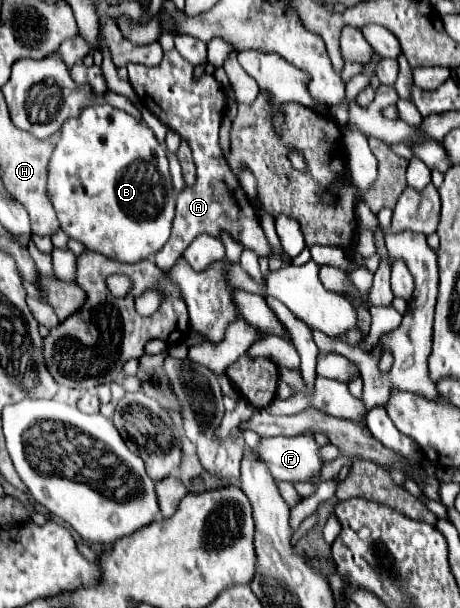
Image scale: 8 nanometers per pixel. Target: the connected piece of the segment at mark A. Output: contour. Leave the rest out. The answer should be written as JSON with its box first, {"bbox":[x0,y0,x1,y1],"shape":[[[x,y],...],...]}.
{"bbox":[128,49,272,271],"shape":[[[172,49],[164,53],[164,59],[158,67],[144,67],[144,65],[128,65],[128,81],[134,87],[136,95],[146,101],[146,107],[172,131],[182,135],[190,143],[192,157],[196,163],[196,183],[192,187],[186,187],[180,191],[176,199],[176,217],[172,225],[172,235],[164,249],[156,253],[156,267],[160,271],[170,271],[174,267],[176,259],[184,249],[192,243],[196,235],[208,233],[214,237],[228,235],[232,237],[242,249],[254,251],[258,257],[270,259],[272,245],[268,243],[264,229],[260,227],[260,219],[242,191],[238,177],[228,167],[226,157],[222,155],[222,149],[218,145],[218,127],[222,121],[222,115],[226,113],[226,97],[222,87],[212,75],[202,75],[200,79],[194,79],[194,67],[182,59],[182,55]]]}

